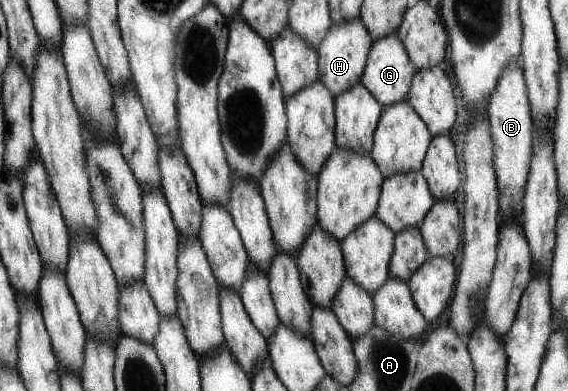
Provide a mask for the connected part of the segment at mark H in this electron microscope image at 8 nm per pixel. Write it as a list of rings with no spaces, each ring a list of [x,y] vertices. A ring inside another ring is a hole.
[[[360,17],[330,26],[328,34],[320,40],[320,46],[315,51],[318,56],[318,77],[326,90],[332,94],[332,98],[336,98],[340,92],[352,88],[354,84],[360,83],[360,76],[364,72],[364,64],[366,64],[366,57],[372,43],[373,40],[370,38],[368,30],[364,28]]]

